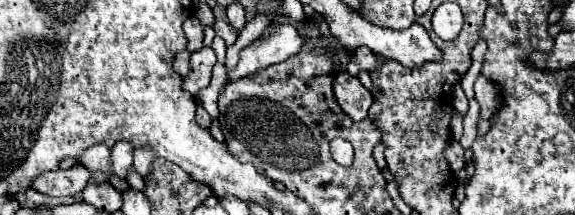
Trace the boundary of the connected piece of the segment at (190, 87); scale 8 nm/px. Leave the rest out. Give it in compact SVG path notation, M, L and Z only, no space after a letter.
M203 47L195 53L191 53L191 61L189 61L191 71L183 79L183 89L187 89L191 95L197 95L197 91L207 87L211 81L211 71L213 71L215 61L217 61L215 51L209 47Z

